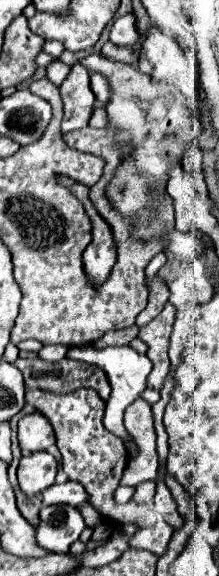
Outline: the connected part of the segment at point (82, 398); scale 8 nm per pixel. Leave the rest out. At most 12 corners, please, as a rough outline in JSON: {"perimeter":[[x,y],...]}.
{"perimeter":[[28,390],[48,418],[62,470],[112,524],[158,520],[146,504],[116,506],[122,440],[104,428],[96,390]]}

